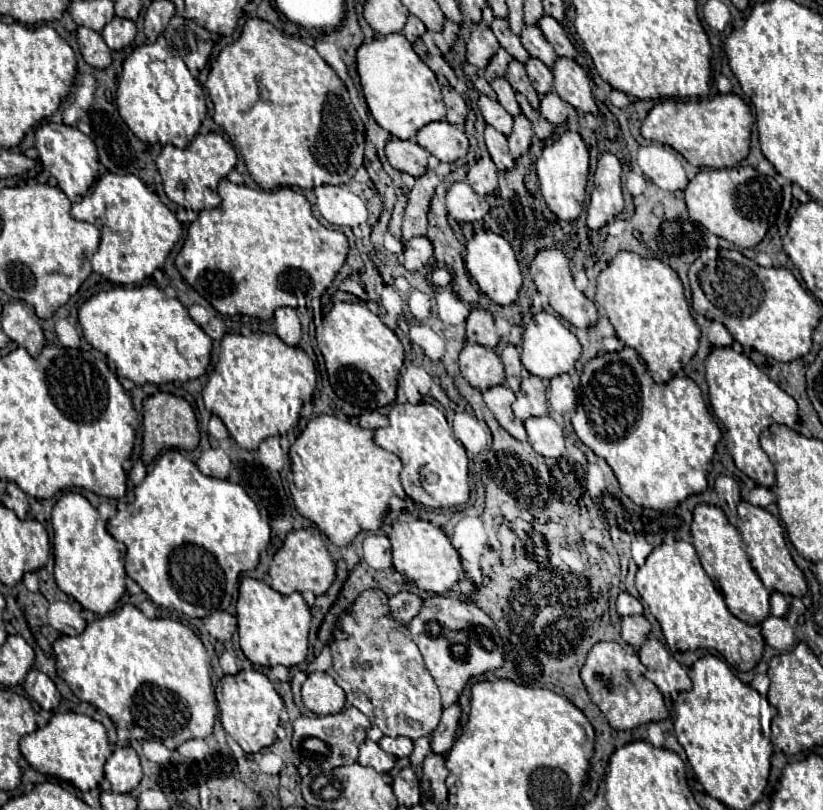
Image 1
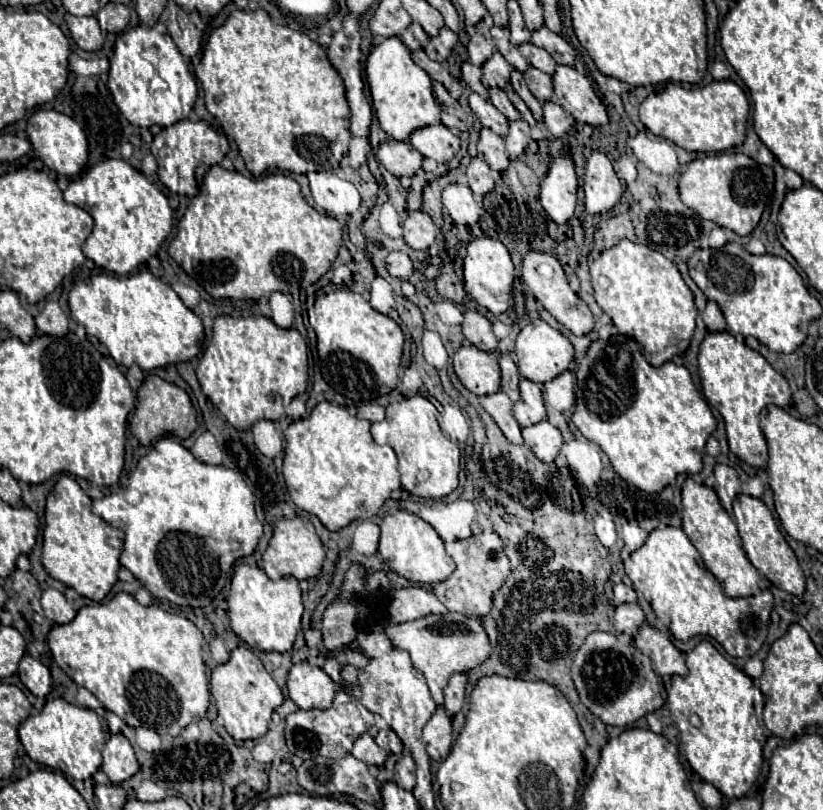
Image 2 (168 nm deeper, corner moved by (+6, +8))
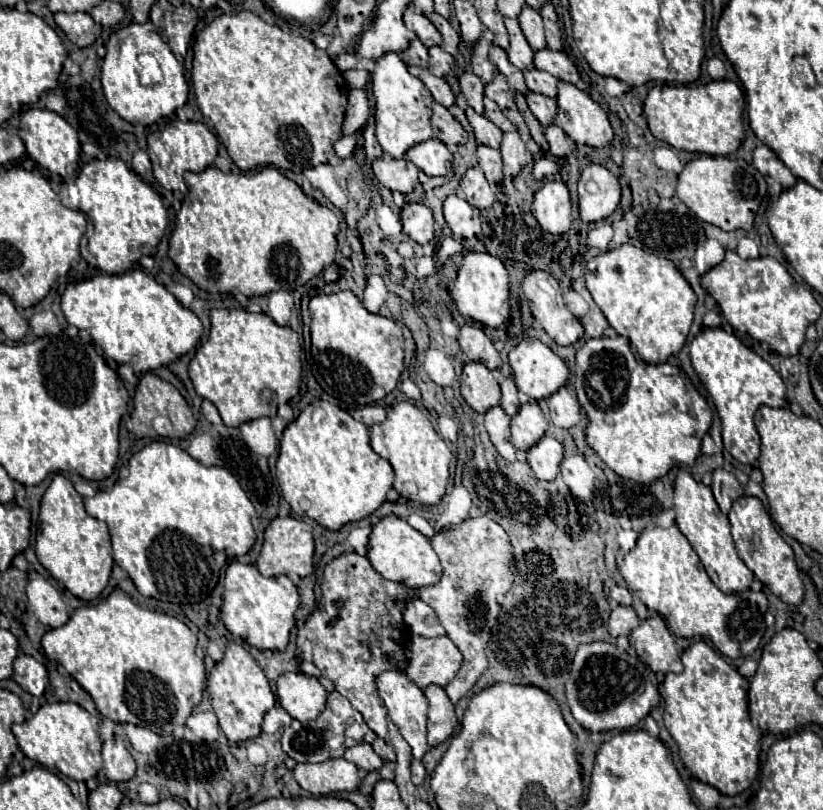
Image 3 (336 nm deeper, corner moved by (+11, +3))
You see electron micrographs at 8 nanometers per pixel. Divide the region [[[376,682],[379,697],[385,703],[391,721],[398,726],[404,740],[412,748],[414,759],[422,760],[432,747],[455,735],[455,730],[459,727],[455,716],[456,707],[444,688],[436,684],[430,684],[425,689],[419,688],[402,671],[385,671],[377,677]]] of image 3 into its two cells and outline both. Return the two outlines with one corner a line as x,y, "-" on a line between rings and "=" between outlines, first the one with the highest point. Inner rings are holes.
385,671
377,677
379,697
385,703
391,721
398,726
403,738
412,748
412,756
422,760
430,752
431,747
427,741
428,709
429,704
424,689
419,688
409,676
402,671
=
430,684
425,687
424,694
429,704
427,741
432,748
455,735
459,723
455,716
456,707
444,688

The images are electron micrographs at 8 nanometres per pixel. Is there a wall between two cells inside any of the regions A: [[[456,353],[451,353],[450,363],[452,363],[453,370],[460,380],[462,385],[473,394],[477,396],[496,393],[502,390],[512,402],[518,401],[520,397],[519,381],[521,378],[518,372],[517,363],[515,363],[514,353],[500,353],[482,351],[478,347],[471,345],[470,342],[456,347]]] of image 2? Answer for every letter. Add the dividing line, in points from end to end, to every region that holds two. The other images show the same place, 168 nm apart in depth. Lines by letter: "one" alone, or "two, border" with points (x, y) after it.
A: two, border (498, 355), (496, 357), (500, 369), (501, 389)

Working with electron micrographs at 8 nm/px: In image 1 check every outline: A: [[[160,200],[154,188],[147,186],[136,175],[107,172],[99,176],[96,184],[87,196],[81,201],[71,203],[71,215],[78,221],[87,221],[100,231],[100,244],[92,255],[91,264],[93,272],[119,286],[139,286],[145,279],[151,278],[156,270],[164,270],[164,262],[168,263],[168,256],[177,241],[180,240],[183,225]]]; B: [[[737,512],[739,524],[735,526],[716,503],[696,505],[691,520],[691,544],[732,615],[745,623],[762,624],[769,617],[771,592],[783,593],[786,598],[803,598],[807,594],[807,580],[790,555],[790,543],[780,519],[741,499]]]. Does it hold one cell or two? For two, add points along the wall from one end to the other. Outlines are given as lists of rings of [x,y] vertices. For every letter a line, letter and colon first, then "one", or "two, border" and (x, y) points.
A: one
B: two, border (737, 526), (751, 567), (761, 582), (771, 591)

